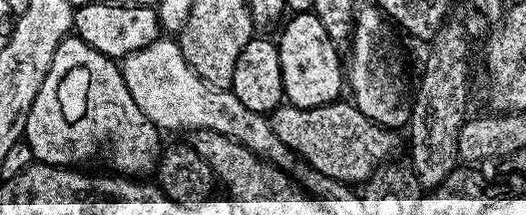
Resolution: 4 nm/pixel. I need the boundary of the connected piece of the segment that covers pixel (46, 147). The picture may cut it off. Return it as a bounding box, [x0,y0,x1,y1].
[23,37,162,177]

